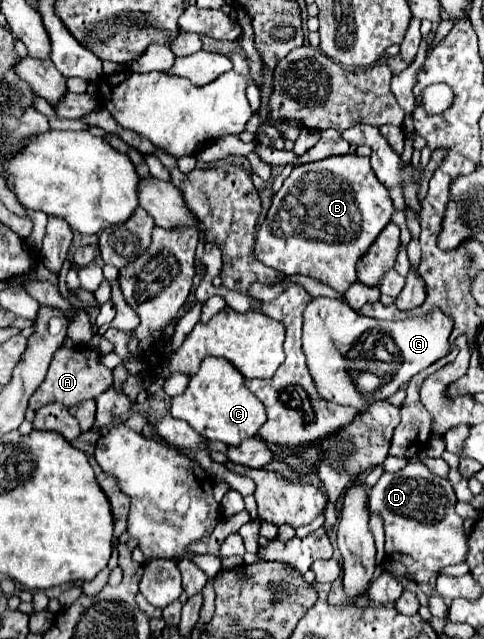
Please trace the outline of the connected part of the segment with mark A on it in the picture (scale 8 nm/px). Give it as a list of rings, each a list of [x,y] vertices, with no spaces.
[[[61,347],[55,353],[55,357],[53,357],[53,361],[49,365],[49,371],[47,371],[45,381],[31,395],[29,409],[37,411],[37,409],[41,409],[47,403],[63,403],[67,407],[73,407],[73,405],[79,405],[79,403],[83,403],[87,399],[99,397],[111,385],[113,385],[111,371],[97,361],[97,353],[93,349],[89,349],[89,347],[73,347],[73,349]]]

